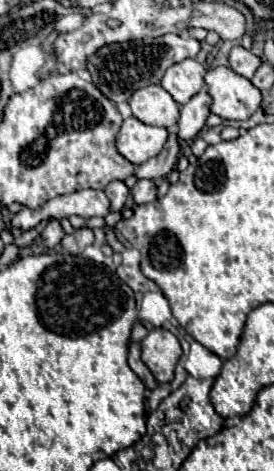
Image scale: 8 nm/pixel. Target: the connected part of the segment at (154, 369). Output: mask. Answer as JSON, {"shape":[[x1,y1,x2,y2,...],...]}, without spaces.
{"shape":[[153,328,145,340,141,342,143,362,149,366,151,374,157,382,171,382,175,376,175,364,181,358,181,344,169,332,161,328]]}

